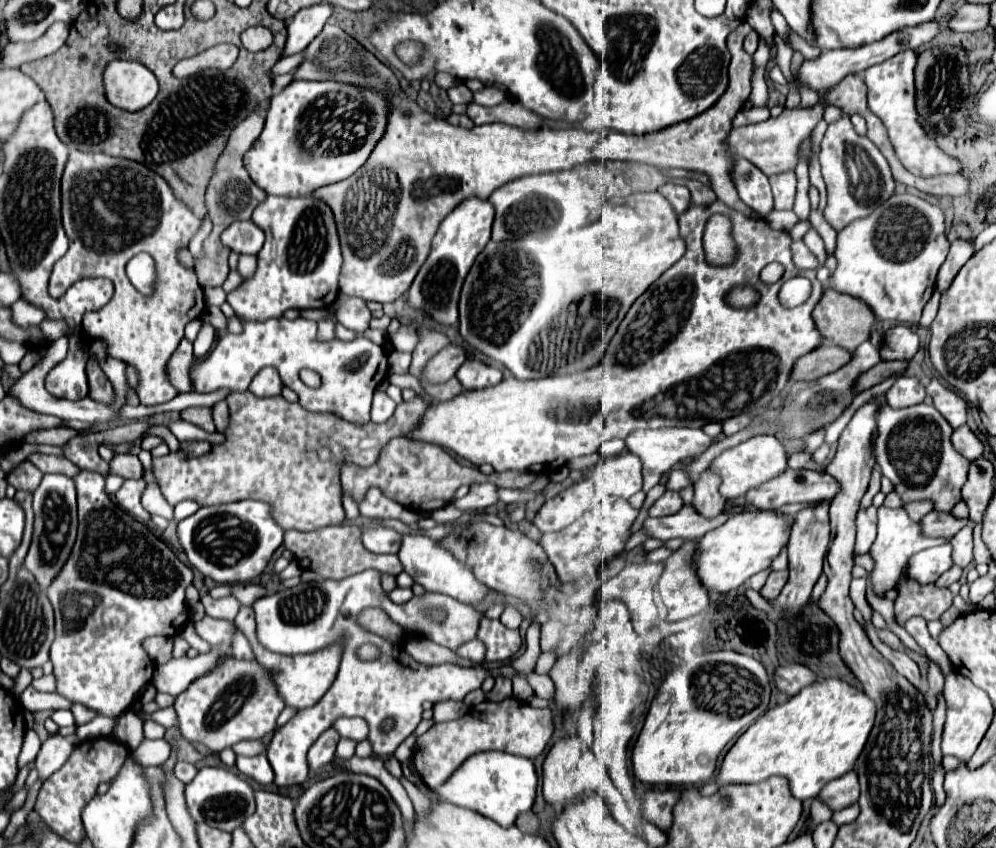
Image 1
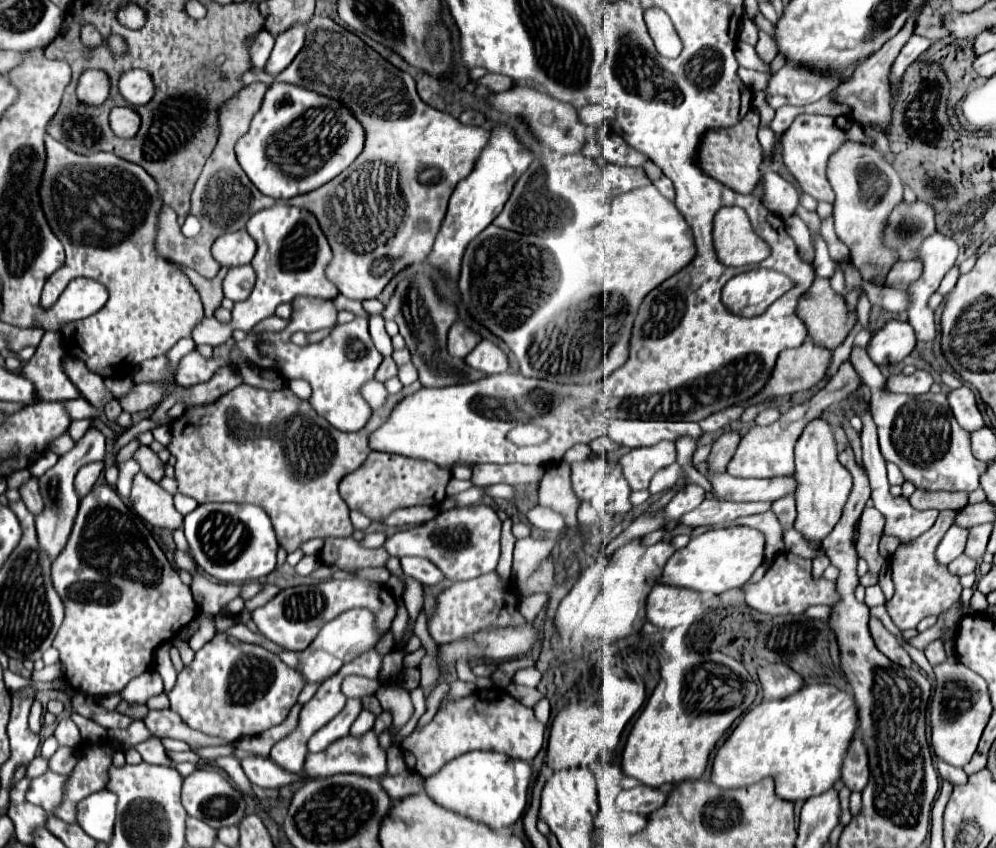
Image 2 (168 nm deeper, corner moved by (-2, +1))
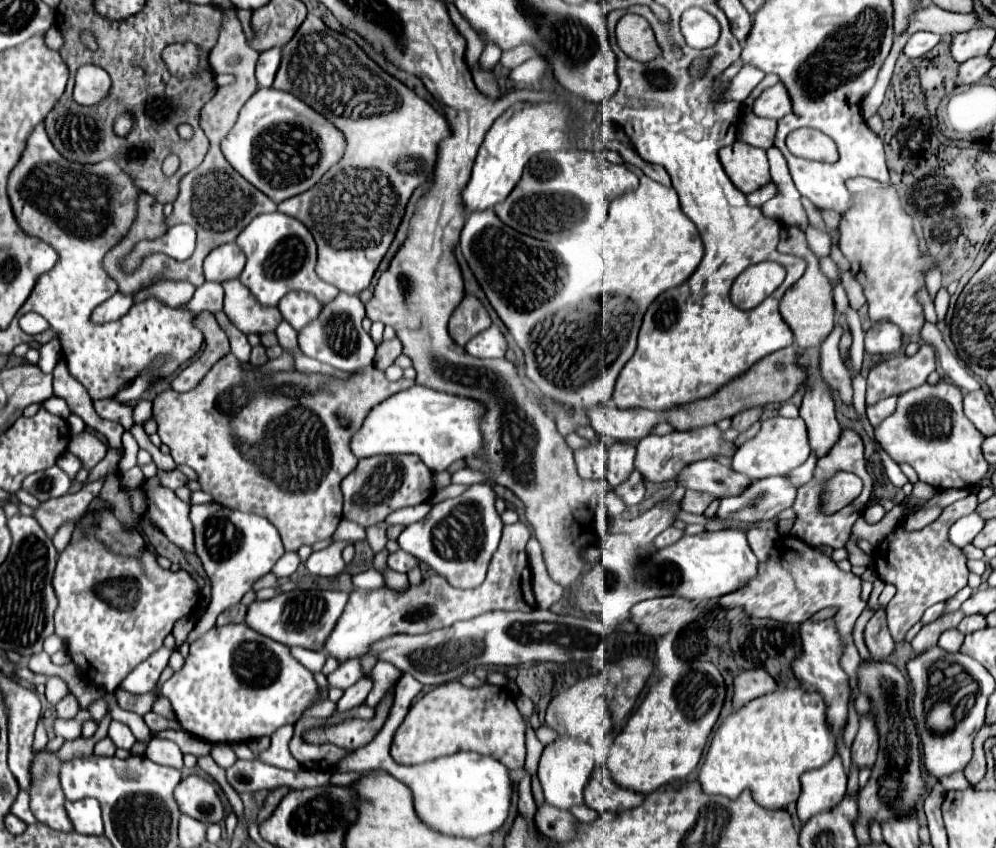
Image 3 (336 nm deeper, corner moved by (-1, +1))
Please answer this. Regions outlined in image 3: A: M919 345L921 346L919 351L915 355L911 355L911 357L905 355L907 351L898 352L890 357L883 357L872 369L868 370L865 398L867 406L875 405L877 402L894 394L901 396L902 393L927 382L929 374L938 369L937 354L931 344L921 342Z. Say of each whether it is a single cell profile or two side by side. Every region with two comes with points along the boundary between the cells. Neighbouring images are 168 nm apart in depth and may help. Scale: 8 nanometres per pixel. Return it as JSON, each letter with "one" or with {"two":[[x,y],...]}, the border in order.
{"A":"one"}

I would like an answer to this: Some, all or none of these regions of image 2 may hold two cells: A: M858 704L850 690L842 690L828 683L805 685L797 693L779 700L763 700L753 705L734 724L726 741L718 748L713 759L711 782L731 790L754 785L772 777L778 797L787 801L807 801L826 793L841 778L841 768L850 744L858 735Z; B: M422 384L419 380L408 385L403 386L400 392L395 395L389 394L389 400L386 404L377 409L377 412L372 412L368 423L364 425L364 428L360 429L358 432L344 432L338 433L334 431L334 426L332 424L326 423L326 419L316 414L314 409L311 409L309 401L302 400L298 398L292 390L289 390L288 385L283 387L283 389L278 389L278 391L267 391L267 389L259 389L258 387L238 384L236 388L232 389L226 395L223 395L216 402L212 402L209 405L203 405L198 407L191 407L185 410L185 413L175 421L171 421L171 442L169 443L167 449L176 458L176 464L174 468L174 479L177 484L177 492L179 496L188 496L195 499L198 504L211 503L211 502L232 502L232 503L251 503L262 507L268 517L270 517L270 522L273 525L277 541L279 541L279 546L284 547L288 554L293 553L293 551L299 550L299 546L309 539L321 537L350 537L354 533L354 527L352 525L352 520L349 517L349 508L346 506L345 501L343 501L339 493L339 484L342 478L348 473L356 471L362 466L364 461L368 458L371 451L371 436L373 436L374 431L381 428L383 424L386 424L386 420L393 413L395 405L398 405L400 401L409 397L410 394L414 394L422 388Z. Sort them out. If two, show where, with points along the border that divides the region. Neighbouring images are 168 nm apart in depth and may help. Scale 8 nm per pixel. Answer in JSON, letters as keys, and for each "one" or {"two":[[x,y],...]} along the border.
{"A":"one","B":"one"}

